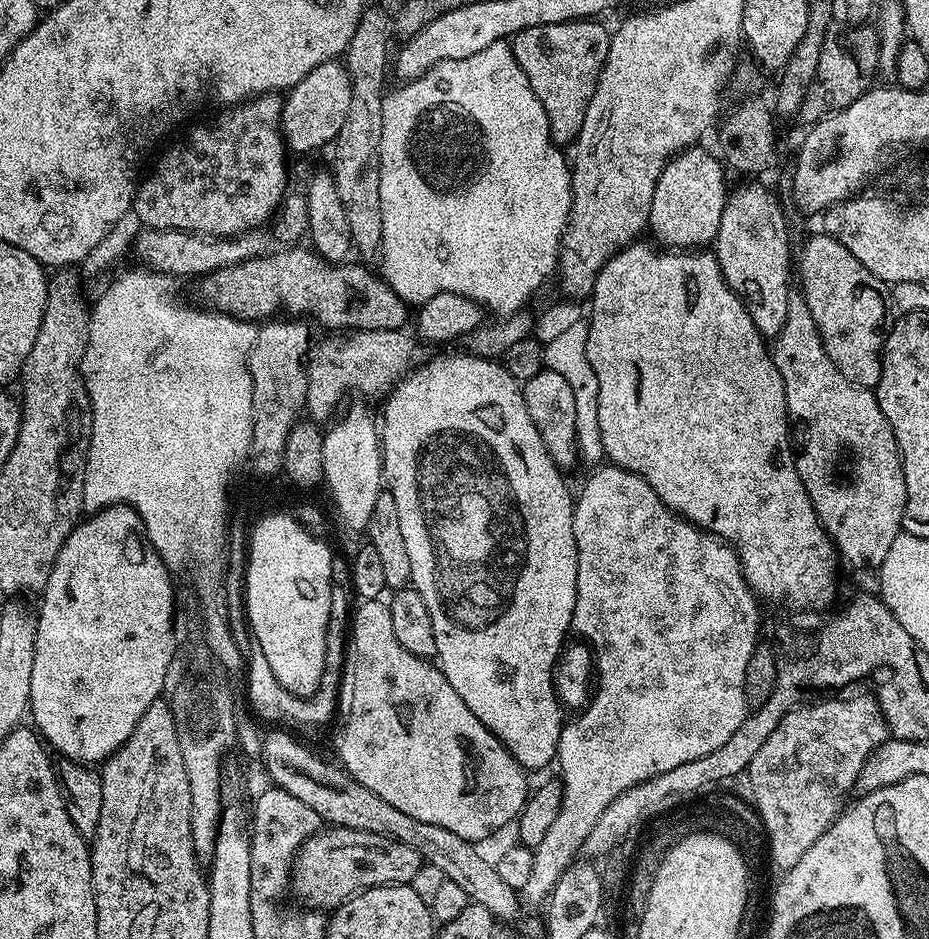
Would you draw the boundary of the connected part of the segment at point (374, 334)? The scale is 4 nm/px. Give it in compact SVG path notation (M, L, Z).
M404 330L353 331L340 334L337 340L324 340L313 347L306 357L308 373L307 415L313 421L333 419L332 411L347 392L361 392L364 396L380 396L396 387L413 368L426 360L425 345L415 335Z

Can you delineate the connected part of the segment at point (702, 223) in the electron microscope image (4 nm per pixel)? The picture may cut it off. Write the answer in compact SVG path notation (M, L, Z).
M693 146L672 157L654 186L654 202L650 206L647 231L657 245L668 250L704 250L715 241L718 222L722 222L724 203L730 195L724 185L725 165L715 151Z

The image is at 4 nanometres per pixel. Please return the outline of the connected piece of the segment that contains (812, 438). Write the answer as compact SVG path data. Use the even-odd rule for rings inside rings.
M789 291L786 326L782 326L774 338L770 351L774 366L778 366L778 374L782 374L782 386L786 390L796 469L802 478L802 486L806 486L806 494L810 494L810 502L818 514L820 525L828 532L839 555L847 563L849 560L856 568L878 570L882 562L886 562L890 545L902 530L906 478L900 461L900 448L890 422L886 422L886 414L882 414L878 406L875 391L846 382L834 362L830 362L803 291Z

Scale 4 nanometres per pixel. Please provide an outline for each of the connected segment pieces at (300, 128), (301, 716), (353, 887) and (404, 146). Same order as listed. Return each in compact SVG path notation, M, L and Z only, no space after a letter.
M336 60L320 64L302 82L287 89L283 97L284 109L280 115L280 131L284 133L284 142L289 153L312 152L323 144L331 145L336 139L338 130L346 120L350 110L349 74L347 67Z
M333 583L332 605L330 606L330 622L326 634L326 666L324 667L324 682L321 688L313 696L295 696L290 694L274 678L274 670L266 662L266 658L259 654L253 654L246 660L246 677L248 676L248 704L256 711L260 720L265 720L268 726L279 726L284 730L297 730L296 728L320 728L323 724L333 723L338 712L340 699L340 678L344 674L344 657L346 655L346 637L350 632L350 608L348 612L349 593L340 585Z
M330 826L316 832L303 843L299 854L292 864L291 891L296 892L305 907L317 910L334 910L352 896L366 889L379 888L388 884L409 885L420 869L422 861L419 854L405 843L385 835L371 834L369 831L350 830L344 827Z
M499 40L490 46L486 46L486 50L478 50L478 54L470 54L470 58L458 58L457 60L447 60L441 64L436 64L430 70L426 70L426 74L422 74L416 80L409 80L399 85L387 93L384 97L384 105L382 106L382 142L380 143L380 193L382 194L382 246L380 247L380 255L378 264L384 267L382 271L382 279L387 282L394 290L394 294L398 294L398 298L402 298L410 306L421 306L428 299L434 298L436 294L442 294L444 291L450 291L452 294L465 295L466 298L472 299L474 303L479 304L482 309L489 313L497 312L497 317L507 318L515 316L517 312L525 307L524 303L547 282L553 279L554 273L557 271L560 262L560 239L564 233L564 227L568 225L568 215L572 209L572 173L570 171L569 161L564 160L564 156L559 147L552 143L552 135L550 134L550 126L546 118L546 110L542 106L542 102L538 98L538 94L534 94L534 90L530 86L530 82L526 78L526 74L522 70L522 66L518 66L518 62L512 53L511 43Z

